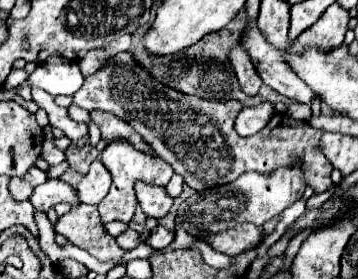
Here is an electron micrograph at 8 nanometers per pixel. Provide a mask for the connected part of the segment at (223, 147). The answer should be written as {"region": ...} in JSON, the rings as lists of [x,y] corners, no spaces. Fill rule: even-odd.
{"region":[[[120,52],[108,58],[102,68],[86,76],[84,86],[72,98],[72,104],[80,108],[106,110],[128,120],[146,144],[150,144],[150,148],[162,156],[194,190],[228,184],[246,172],[268,176],[276,168],[292,168],[296,162],[306,174],[306,184],[314,190],[314,194],[322,194],[332,188],[332,164],[318,150],[318,140],[324,130],[276,112],[266,124],[266,130],[260,130],[256,136],[242,138],[234,128],[234,120],[244,108],[238,100],[204,100],[176,92],[174,88],[154,80],[154,76],[136,62],[132,52]]]}

